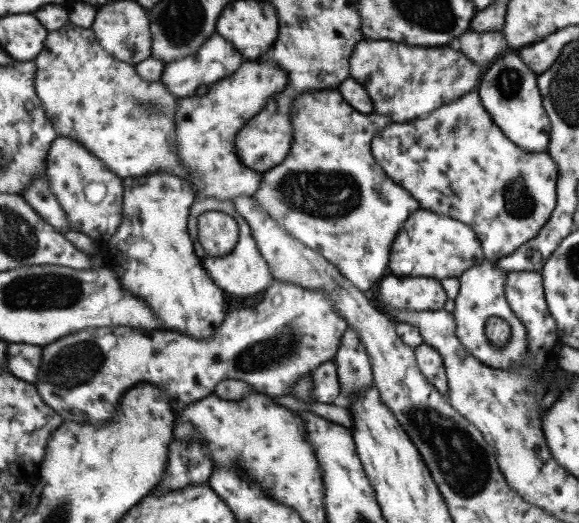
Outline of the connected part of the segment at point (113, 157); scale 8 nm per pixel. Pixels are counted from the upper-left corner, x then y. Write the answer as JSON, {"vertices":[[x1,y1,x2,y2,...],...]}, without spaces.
{"vertices":[[67,24,57,32,49,32,48,42,35,61,36,90,48,111,48,117,56,125,58,136,77,139,121,178,171,172,195,184,193,171,185,165,177,150,177,112,182,98,172,94,162,80,143,79,135,64,109,54,95,31,75,24]]}

